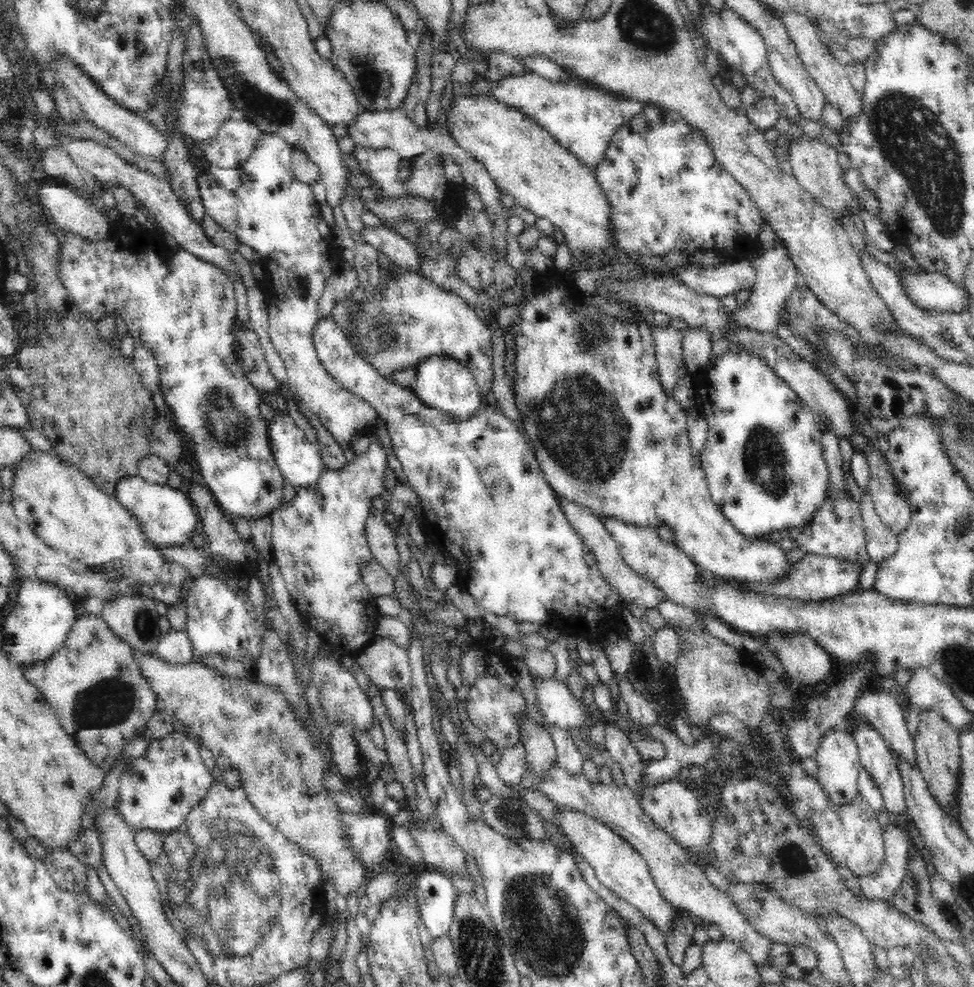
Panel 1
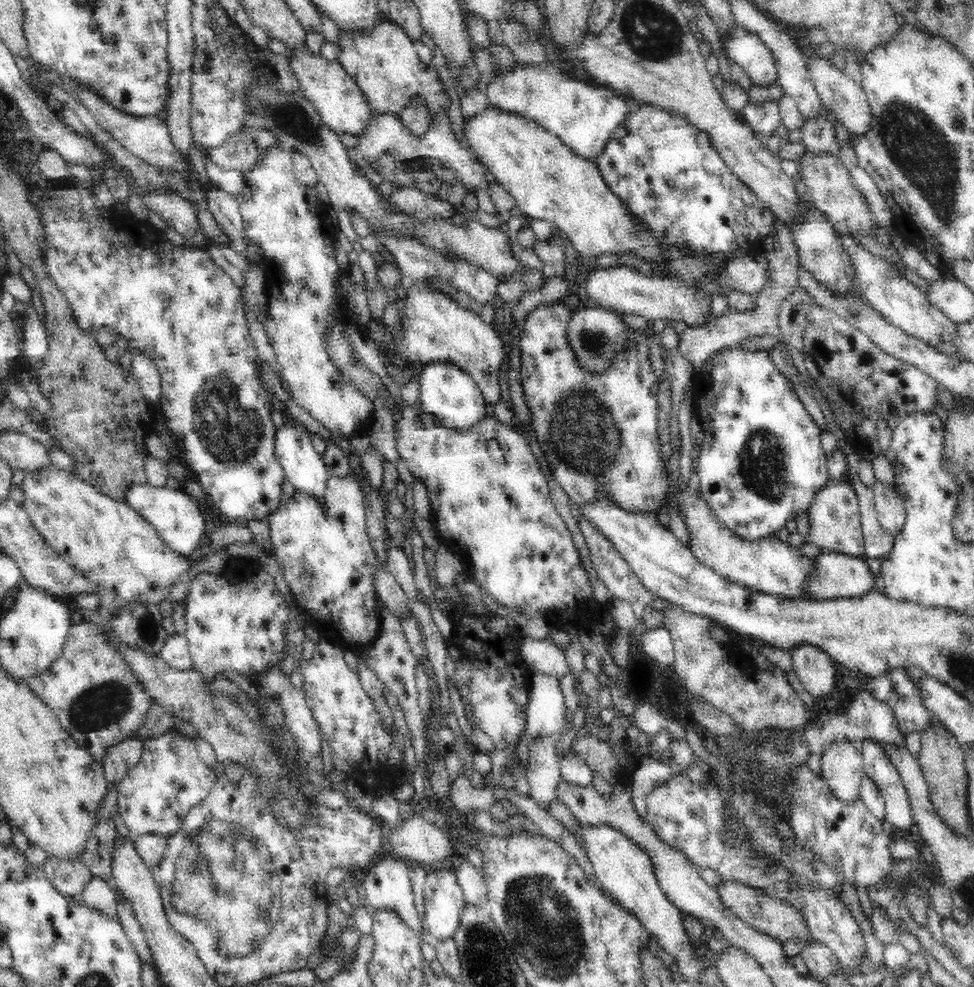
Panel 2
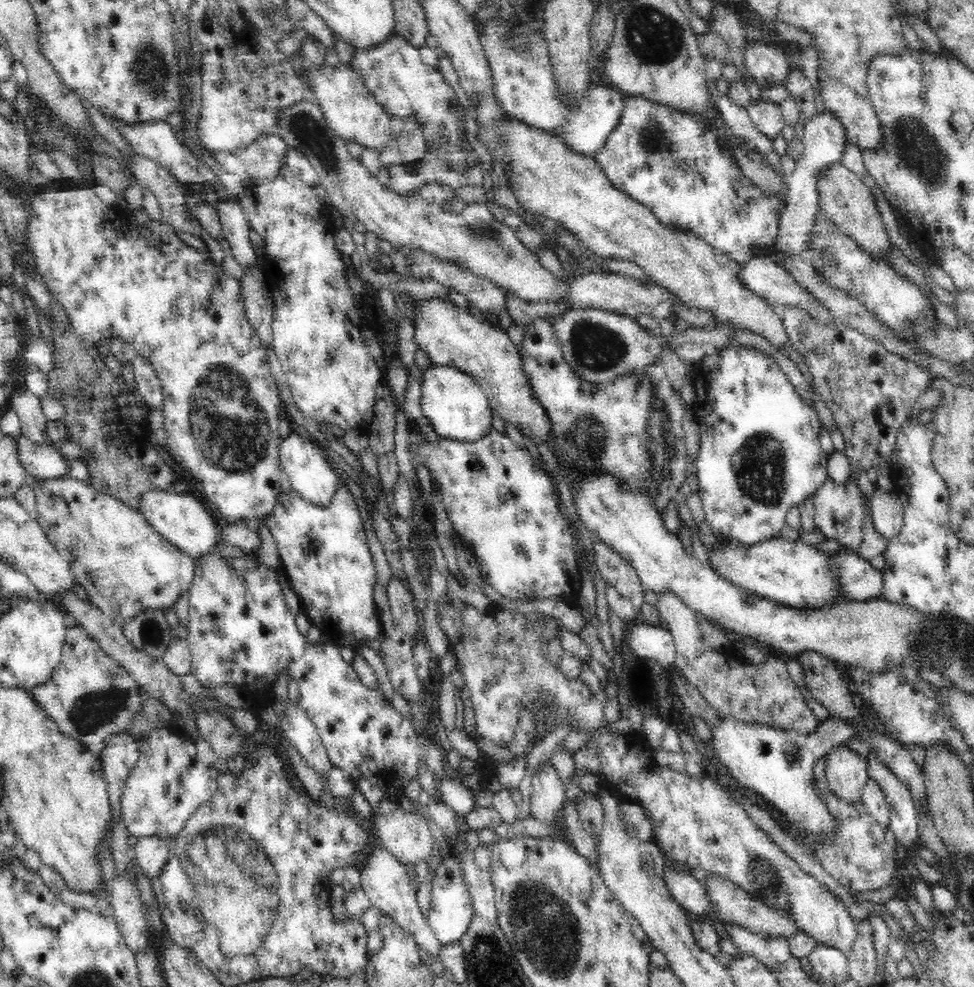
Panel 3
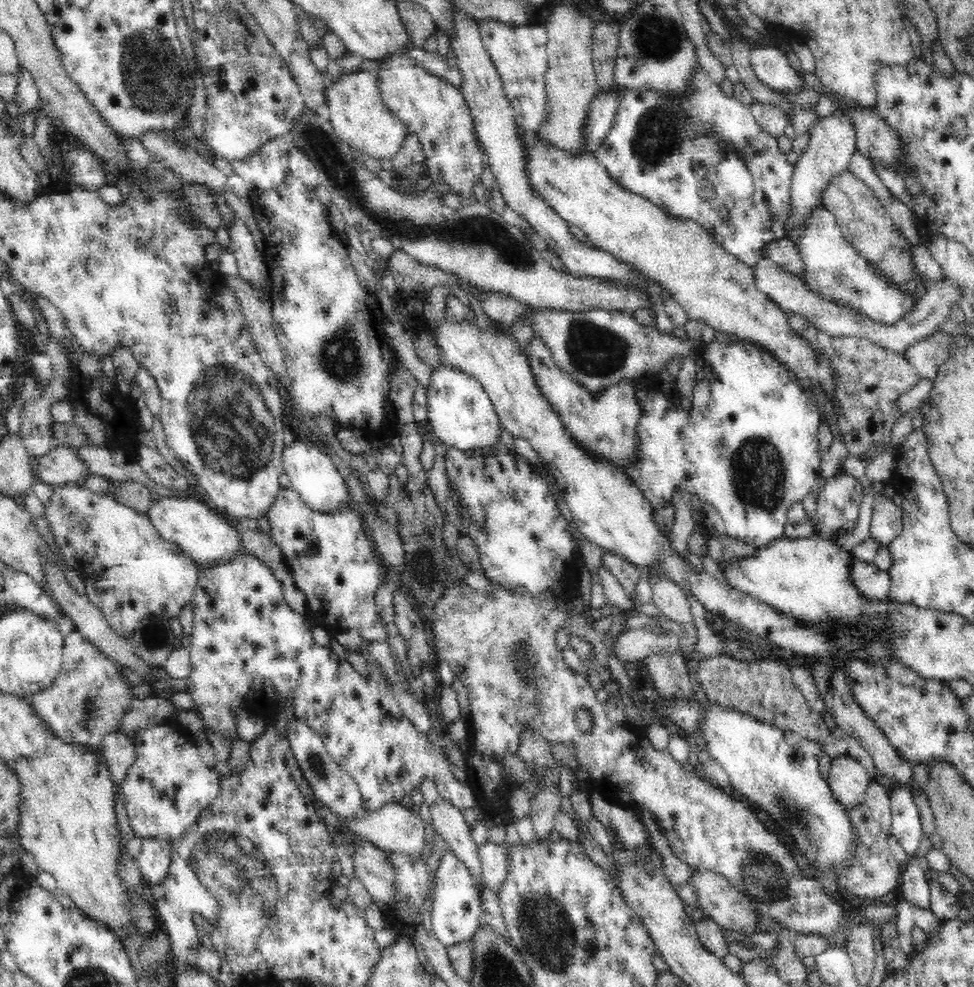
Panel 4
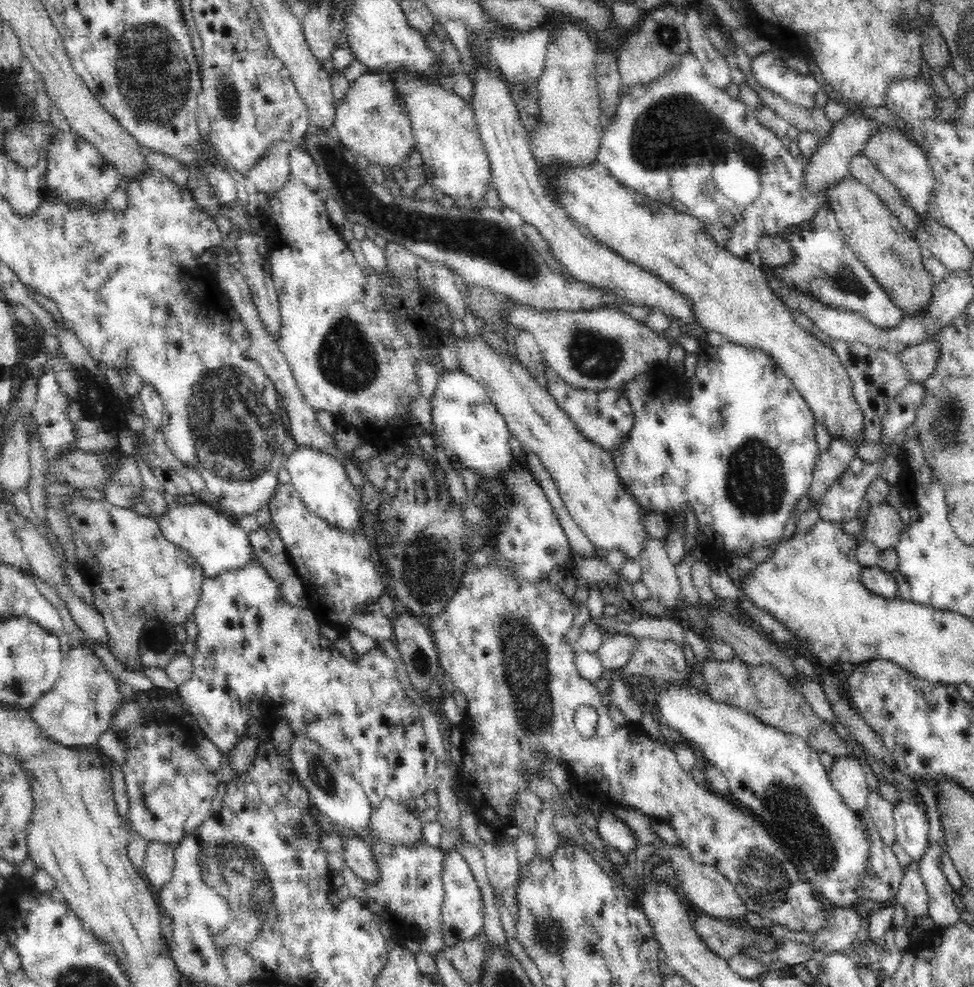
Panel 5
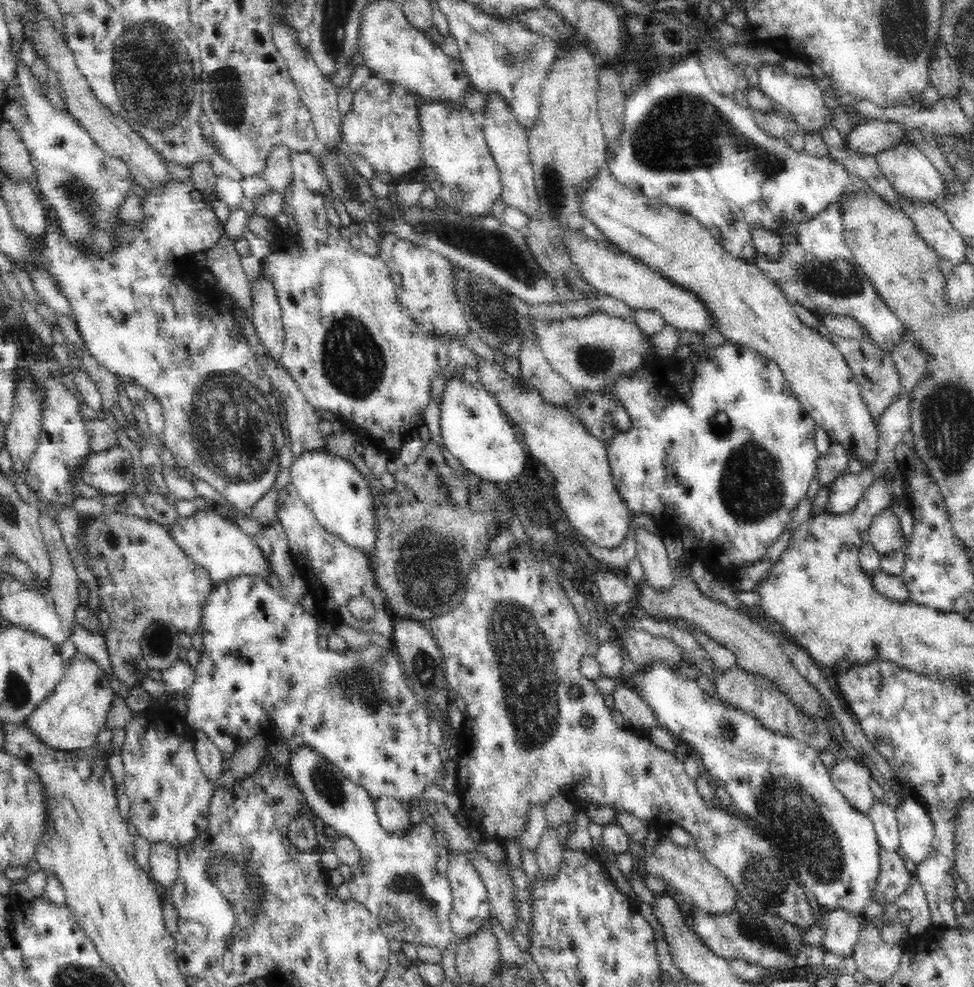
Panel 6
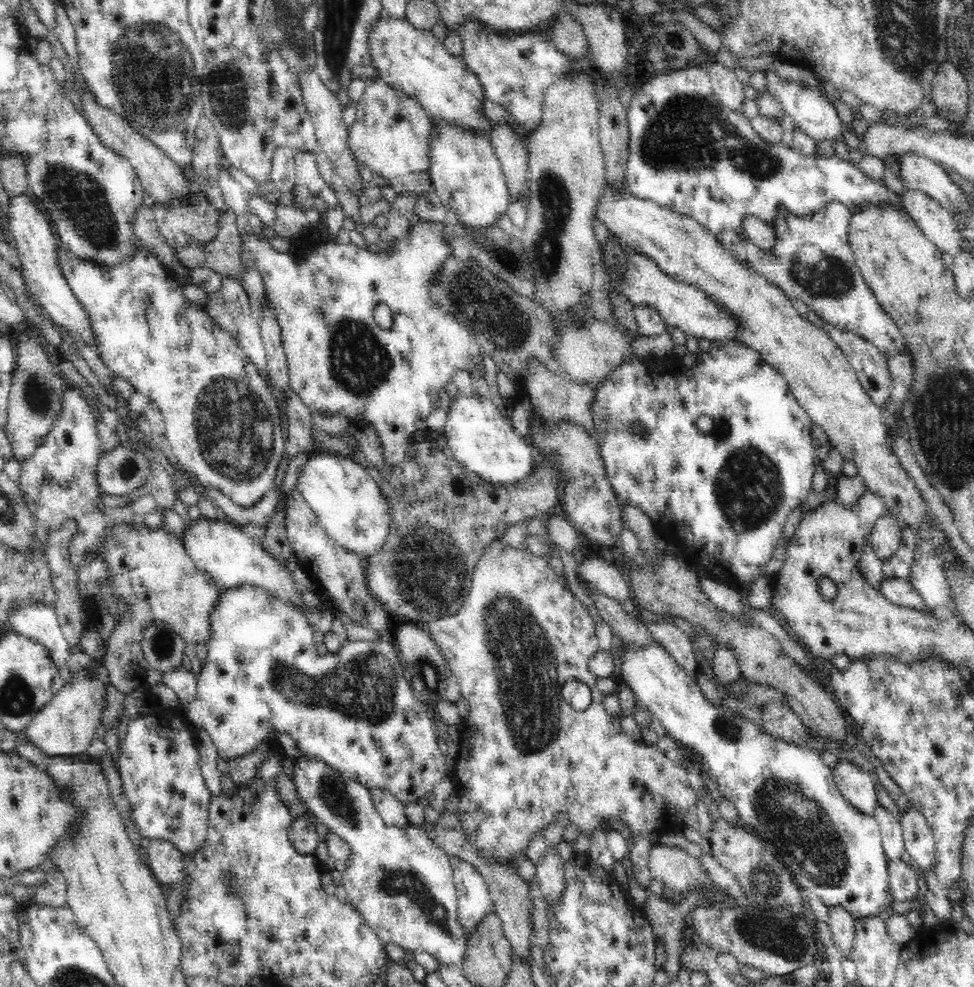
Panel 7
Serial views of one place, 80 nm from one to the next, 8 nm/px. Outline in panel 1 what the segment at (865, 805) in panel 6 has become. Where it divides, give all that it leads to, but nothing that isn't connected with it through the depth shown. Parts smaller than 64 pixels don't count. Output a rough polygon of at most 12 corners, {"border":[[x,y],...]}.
{"border":[[827,731],[817,779],[830,801],[859,795],[863,768],[854,737]]}

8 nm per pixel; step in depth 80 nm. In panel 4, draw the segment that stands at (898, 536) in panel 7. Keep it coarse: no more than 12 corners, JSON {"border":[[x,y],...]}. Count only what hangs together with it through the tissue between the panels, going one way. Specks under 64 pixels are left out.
{"border":[[874,500],[870,536],[888,547],[903,528],[903,512]]}

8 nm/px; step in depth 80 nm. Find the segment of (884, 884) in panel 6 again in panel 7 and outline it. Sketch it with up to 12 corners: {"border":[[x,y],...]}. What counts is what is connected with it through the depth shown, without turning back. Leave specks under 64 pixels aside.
{"border":[[889,860],[892,895],[914,901],[920,892],[916,870]]}

